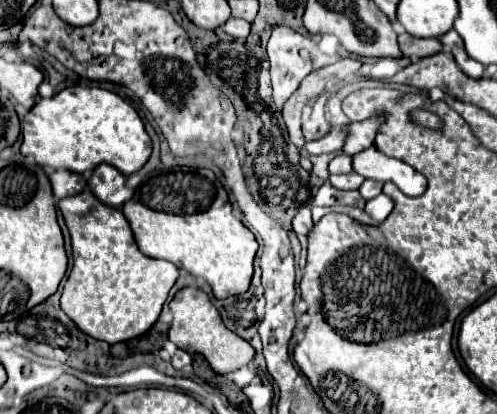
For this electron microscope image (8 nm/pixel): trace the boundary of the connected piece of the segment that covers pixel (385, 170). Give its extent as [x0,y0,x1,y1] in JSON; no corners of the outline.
[353,148,427,196]

